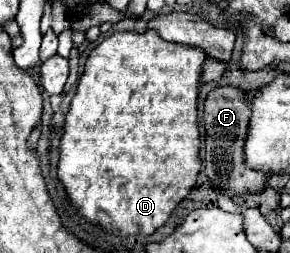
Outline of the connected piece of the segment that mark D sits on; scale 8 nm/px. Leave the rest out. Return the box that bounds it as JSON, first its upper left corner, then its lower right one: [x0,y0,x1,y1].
[57,31,203,237]

